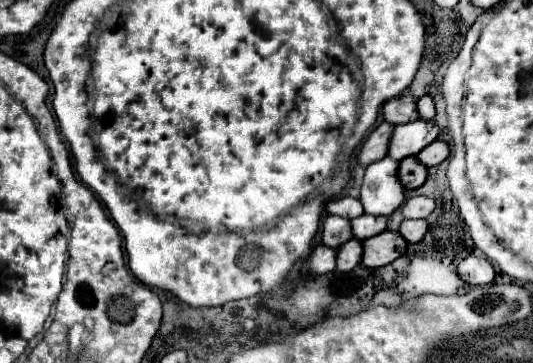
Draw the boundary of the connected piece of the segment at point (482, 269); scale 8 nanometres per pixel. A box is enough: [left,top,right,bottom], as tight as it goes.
[458,255,494,285]

